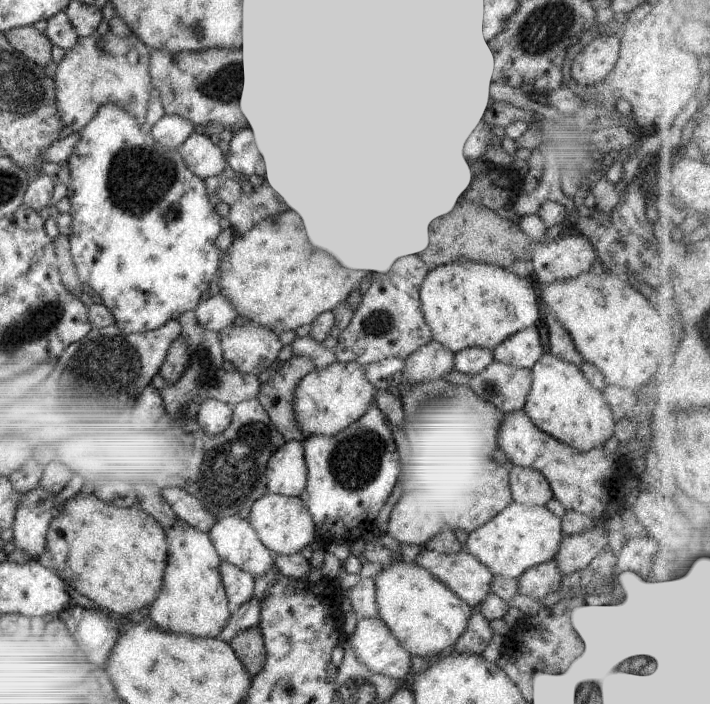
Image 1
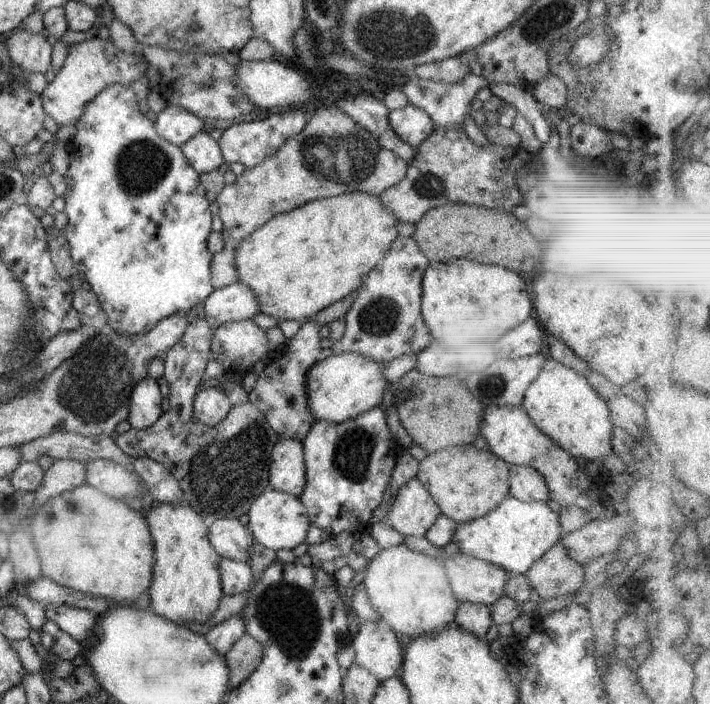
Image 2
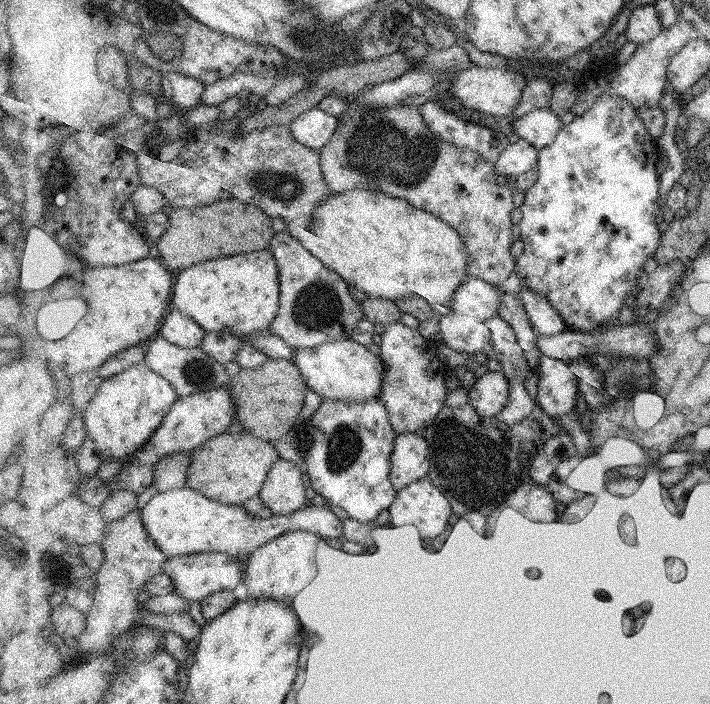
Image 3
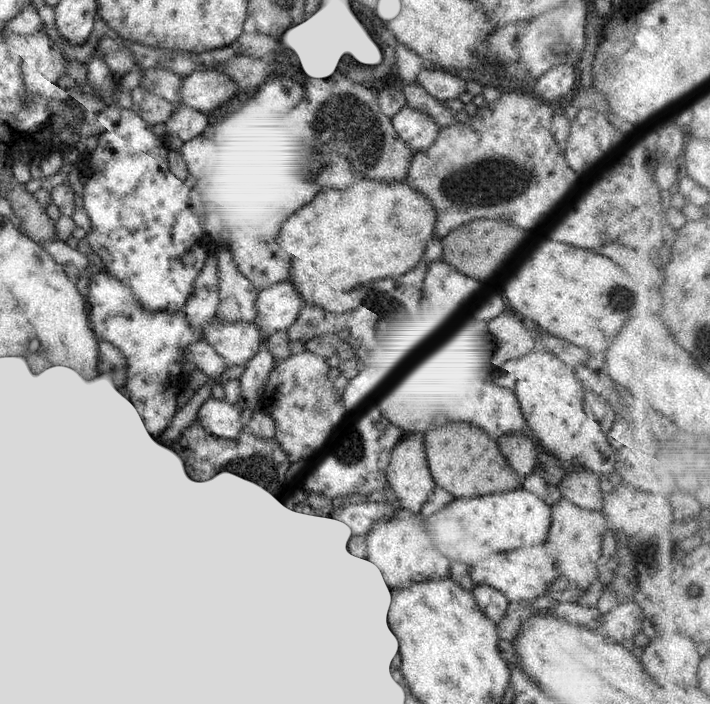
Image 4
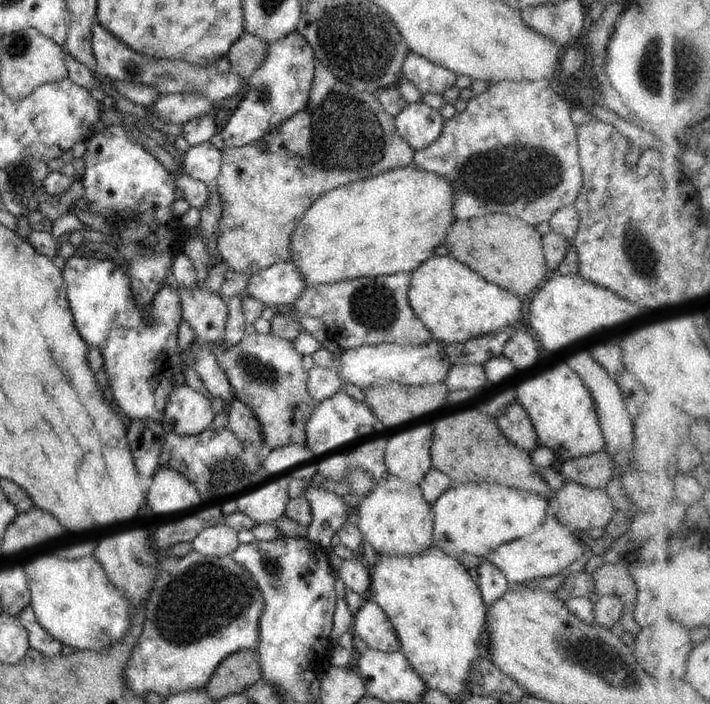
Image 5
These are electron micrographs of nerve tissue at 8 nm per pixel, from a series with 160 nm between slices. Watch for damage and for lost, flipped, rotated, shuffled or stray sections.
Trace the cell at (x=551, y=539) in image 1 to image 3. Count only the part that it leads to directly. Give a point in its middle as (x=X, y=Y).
(x=182, y=523)

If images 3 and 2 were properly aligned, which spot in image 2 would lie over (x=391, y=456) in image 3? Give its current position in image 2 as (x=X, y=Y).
(x=305, y=462)

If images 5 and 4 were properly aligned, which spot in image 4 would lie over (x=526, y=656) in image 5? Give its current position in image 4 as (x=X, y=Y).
(x=533, y=666)

